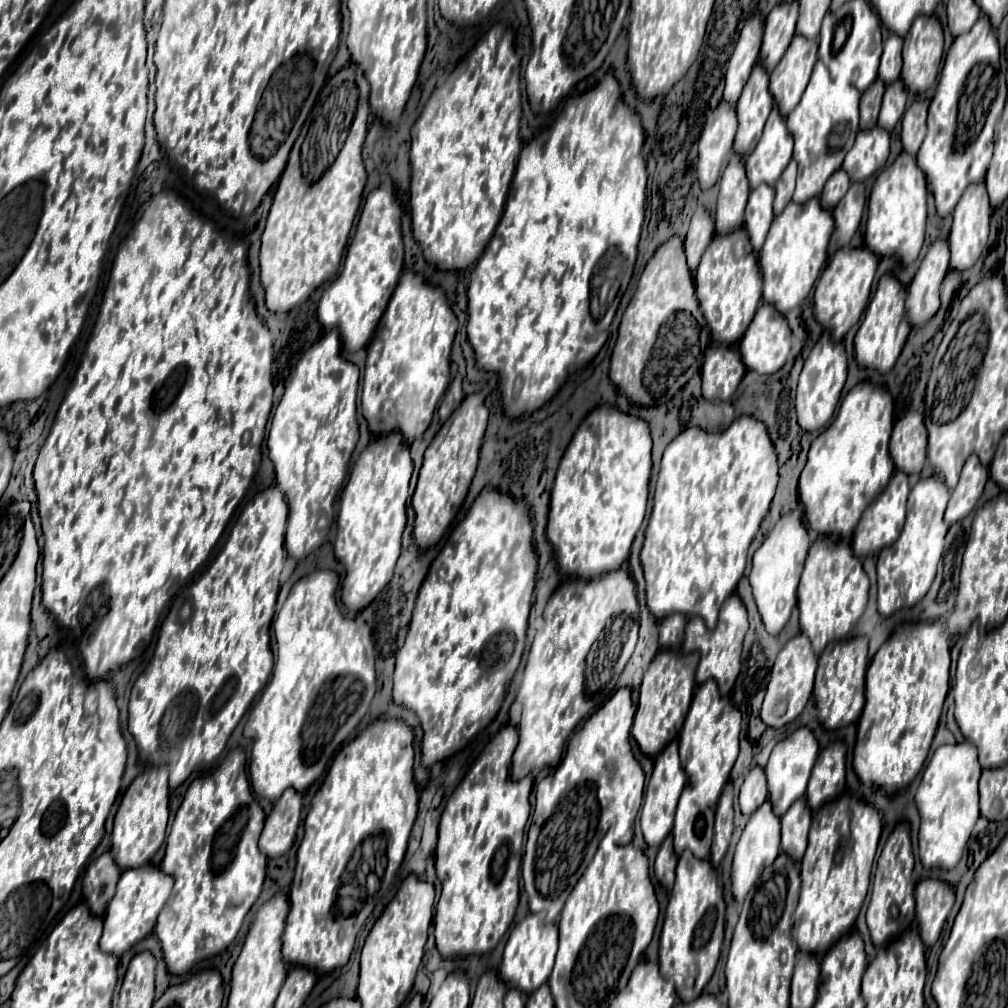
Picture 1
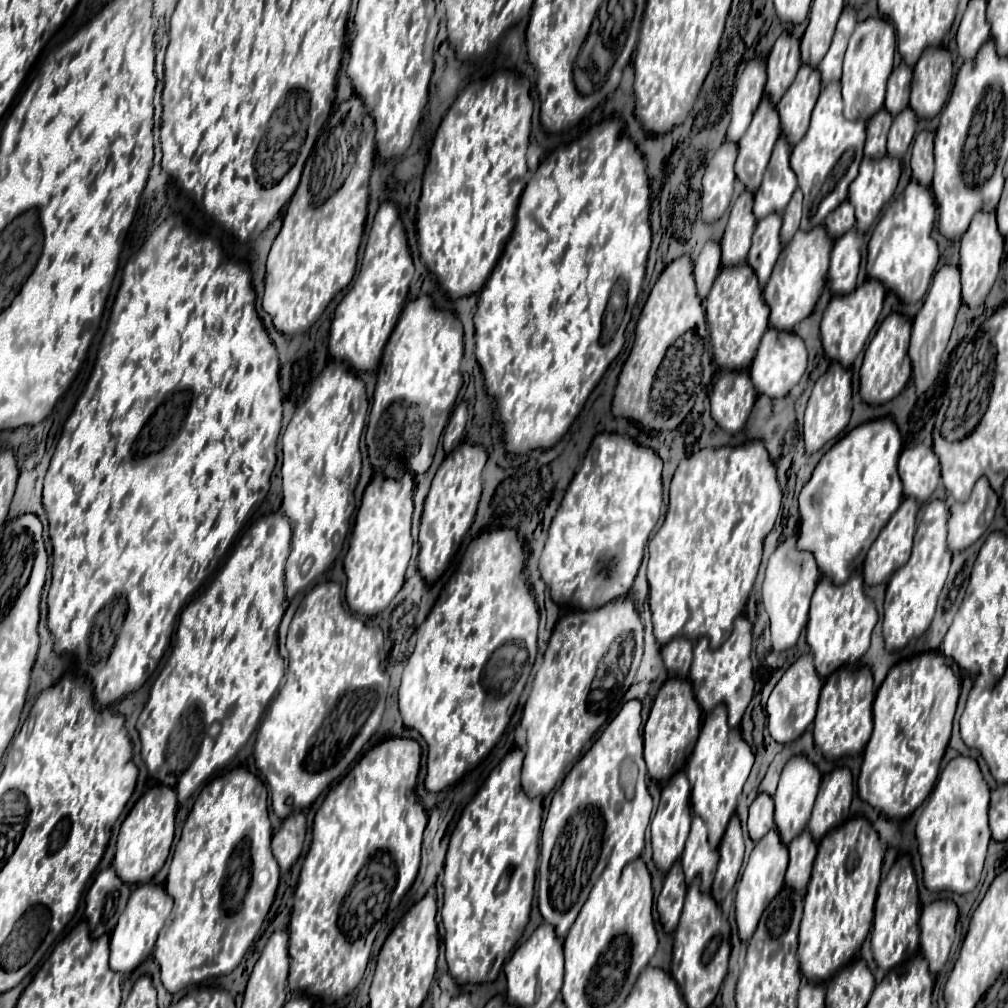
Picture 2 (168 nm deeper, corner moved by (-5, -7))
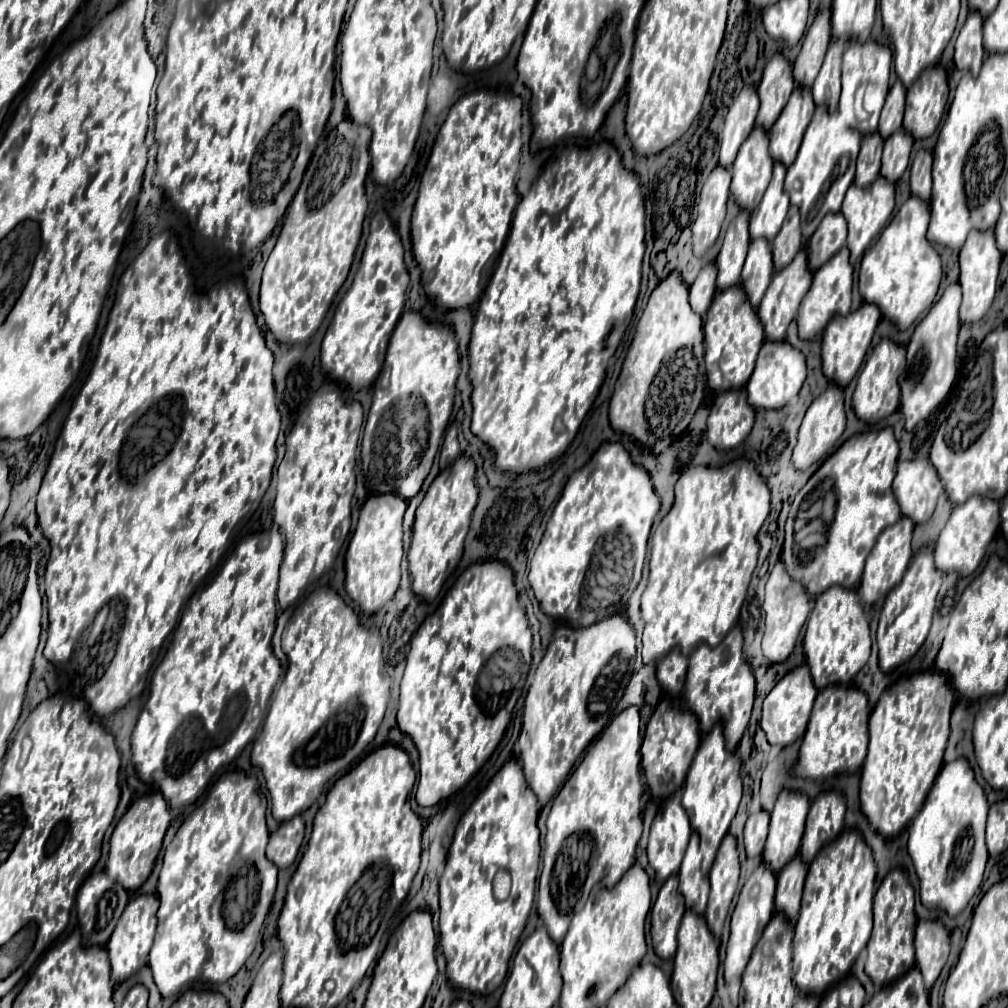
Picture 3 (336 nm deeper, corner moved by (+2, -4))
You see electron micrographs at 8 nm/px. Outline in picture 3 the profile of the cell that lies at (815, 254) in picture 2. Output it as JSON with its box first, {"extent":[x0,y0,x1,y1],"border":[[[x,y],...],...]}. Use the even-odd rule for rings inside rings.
{"extent":[758,249,812,341],"border":[[[804,249],[794,257],[794,261],[788,267],[774,273],[772,283],[770,283],[762,303],[758,307],[758,317],[760,317],[762,325],[764,325],[764,333],[766,333],[768,341],[784,341],[786,329],[792,323],[792,319],[796,317],[798,305],[800,305],[802,297],[808,293],[810,283],[812,283],[812,273],[808,269],[808,255],[806,255]]]}

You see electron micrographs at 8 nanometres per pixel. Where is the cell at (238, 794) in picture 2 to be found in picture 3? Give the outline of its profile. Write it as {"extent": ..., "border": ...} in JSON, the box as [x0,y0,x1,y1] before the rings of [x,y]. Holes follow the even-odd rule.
{"extent":[148,771,278,997],"border":[[[238,771],[224,773],[168,845],[158,879],[158,931],[148,961],[162,997],[178,995],[188,981],[196,979],[224,983],[252,955],[272,905],[278,875],[276,865],[264,855],[268,843],[264,811],[266,797],[256,777]],[[226,927],[240,931],[228,931]]]}

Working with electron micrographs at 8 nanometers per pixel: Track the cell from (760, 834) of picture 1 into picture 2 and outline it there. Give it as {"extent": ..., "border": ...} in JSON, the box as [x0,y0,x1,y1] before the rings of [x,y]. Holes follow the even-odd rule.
{"extent":[735,828,789,942],"border":[[[775,828],[769,830],[769,834],[765,834],[765,838],[761,838],[761,842],[755,844],[755,848],[749,856],[749,862],[747,862],[743,874],[741,874],[741,880],[739,880],[739,886],[737,886],[737,896],[735,896],[737,926],[739,926],[739,936],[741,936],[743,942],[747,942],[751,938],[763,910],[775,898],[775,894],[781,890],[783,876],[785,876],[785,870],[787,870],[787,860],[789,860],[787,846],[785,846],[785,842],[781,842],[781,836]]]}

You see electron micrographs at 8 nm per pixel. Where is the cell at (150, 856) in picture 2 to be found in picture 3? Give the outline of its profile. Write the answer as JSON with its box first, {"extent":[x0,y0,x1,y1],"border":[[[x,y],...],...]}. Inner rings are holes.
{"extent":[106,791,170,891],"border":[[[155,791],[134,800],[130,809],[124,813],[124,817],[118,821],[110,837],[110,855],[106,861],[106,873],[110,875],[110,879],[120,883],[128,891],[138,891],[152,873],[168,825],[170,825],[170,811],[160,792]]]}

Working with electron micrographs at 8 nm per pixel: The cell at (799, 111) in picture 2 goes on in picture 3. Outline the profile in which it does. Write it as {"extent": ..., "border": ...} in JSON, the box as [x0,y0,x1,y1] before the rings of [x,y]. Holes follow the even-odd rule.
{"extent":[770,87,814,167],"border":[[[796,87],[782,115],[770,129],[770,157],[790,167],[798,155],[804,131],[814,115],[812,93],[804,87]]]}

